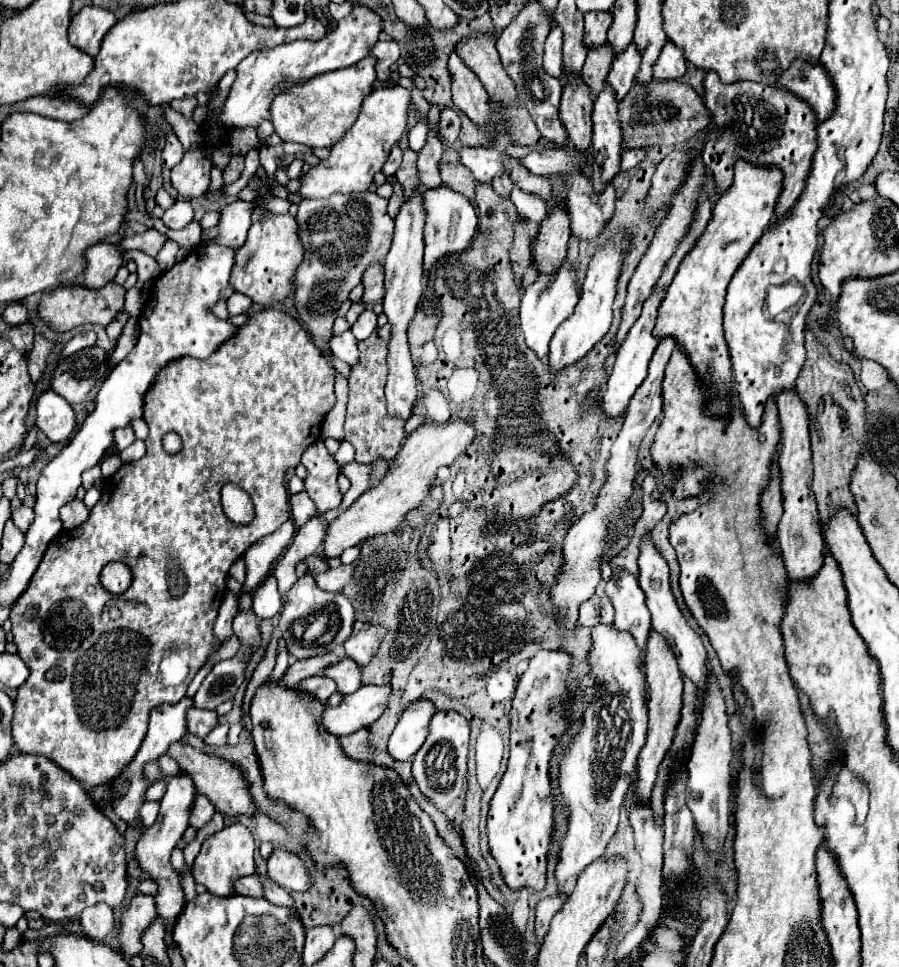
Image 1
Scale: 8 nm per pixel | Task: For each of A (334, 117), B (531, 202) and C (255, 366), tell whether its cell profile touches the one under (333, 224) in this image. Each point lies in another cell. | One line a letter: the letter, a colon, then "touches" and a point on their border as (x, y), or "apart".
A: apart
B: apart
C: touches (312, 337)

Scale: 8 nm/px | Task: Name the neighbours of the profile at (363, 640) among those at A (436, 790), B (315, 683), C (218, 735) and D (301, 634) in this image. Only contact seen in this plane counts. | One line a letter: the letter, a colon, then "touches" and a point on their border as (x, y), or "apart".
A: apart
B: apart
C: apart
D: touches (349, 636)

